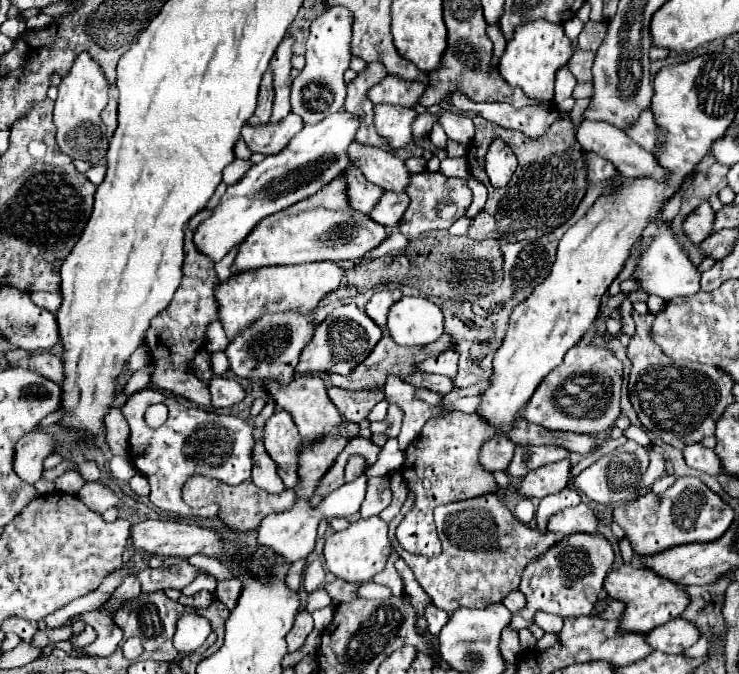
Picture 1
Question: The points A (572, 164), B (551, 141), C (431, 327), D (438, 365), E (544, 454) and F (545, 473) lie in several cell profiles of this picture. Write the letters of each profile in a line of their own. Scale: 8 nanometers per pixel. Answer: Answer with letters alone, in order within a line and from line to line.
A B
C
D
E
F

